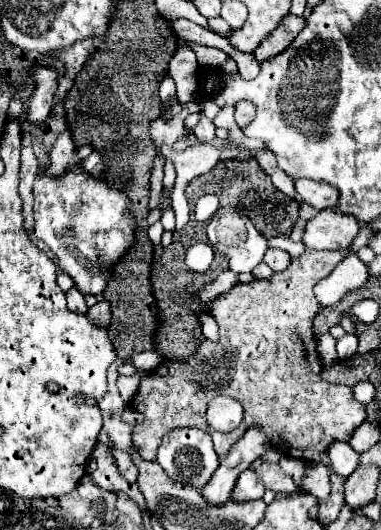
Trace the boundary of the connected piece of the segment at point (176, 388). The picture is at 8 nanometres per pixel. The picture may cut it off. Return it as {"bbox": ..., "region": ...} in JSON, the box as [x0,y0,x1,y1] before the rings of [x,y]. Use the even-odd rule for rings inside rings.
{"bbox":[131,248,365,466],"region":[[[307,248],[301,256],[291,258],[291,264],[283,272],[275,272],[269,280],[253,280],[249,284],[235,284],[229,292],[221,294],[215,302],[209,304],[209,314],[219,324],[219,342],[201,342],[197,352],[191,358],[185,358],[183,362],[177,360],[163,360],[155,370],[151,370],[147,376],[141,378],[139,390],[135,392],[131,406],[143,414],[143,422],[133,428],[133,444],[137,446],[139,454],[145,460],[155,460],[157,448],[161,444],[161,438],[175,430],[175,428],[199,428],[211,434],[215,452],[219,458],[225,458],[229,454],[233,442],[245,434],[249,428],[259,428],[273,450],[285,456],[301,458],[301,460],[313,460],[323,462],[329,466],[327,460],[327,448],[337,442],[349,442],[353,432],[365,422],[365,406],[355,400],[353,390],[349,386],[335,386],[325,380],[321,380],[321,360],[315,350],[315,336],[311,328],[313,316],[321,310],[321,306],[315,300],[313,286],[317,280],[331,274],[331,270],[349,256],[351,250],[311,250]],[[215,396],[231,396],[239,400],[245,408],[245,418],[239,428],[221,434],[215,432],[207,420],[205,410],[207,404]]]}

